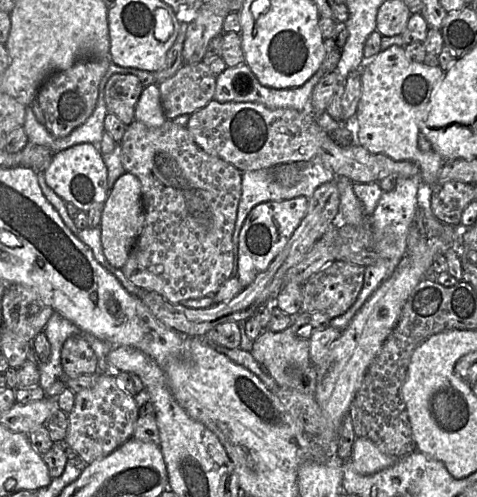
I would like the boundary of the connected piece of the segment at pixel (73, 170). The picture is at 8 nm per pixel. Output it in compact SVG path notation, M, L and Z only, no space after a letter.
M89 143L74 145L53 153L44 171L44 178L57 196L83 212L94 207L103 207L111 189L107 183L107 168L102 154L97 145Z

